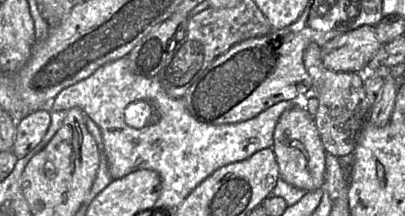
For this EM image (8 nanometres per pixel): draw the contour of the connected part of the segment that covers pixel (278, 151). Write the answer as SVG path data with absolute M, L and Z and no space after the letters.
M293 107L279 117L273 133L273 152L279 168L279 177L288 184L306 192L322 186L325 180L325 149L314 116L307 110Z

